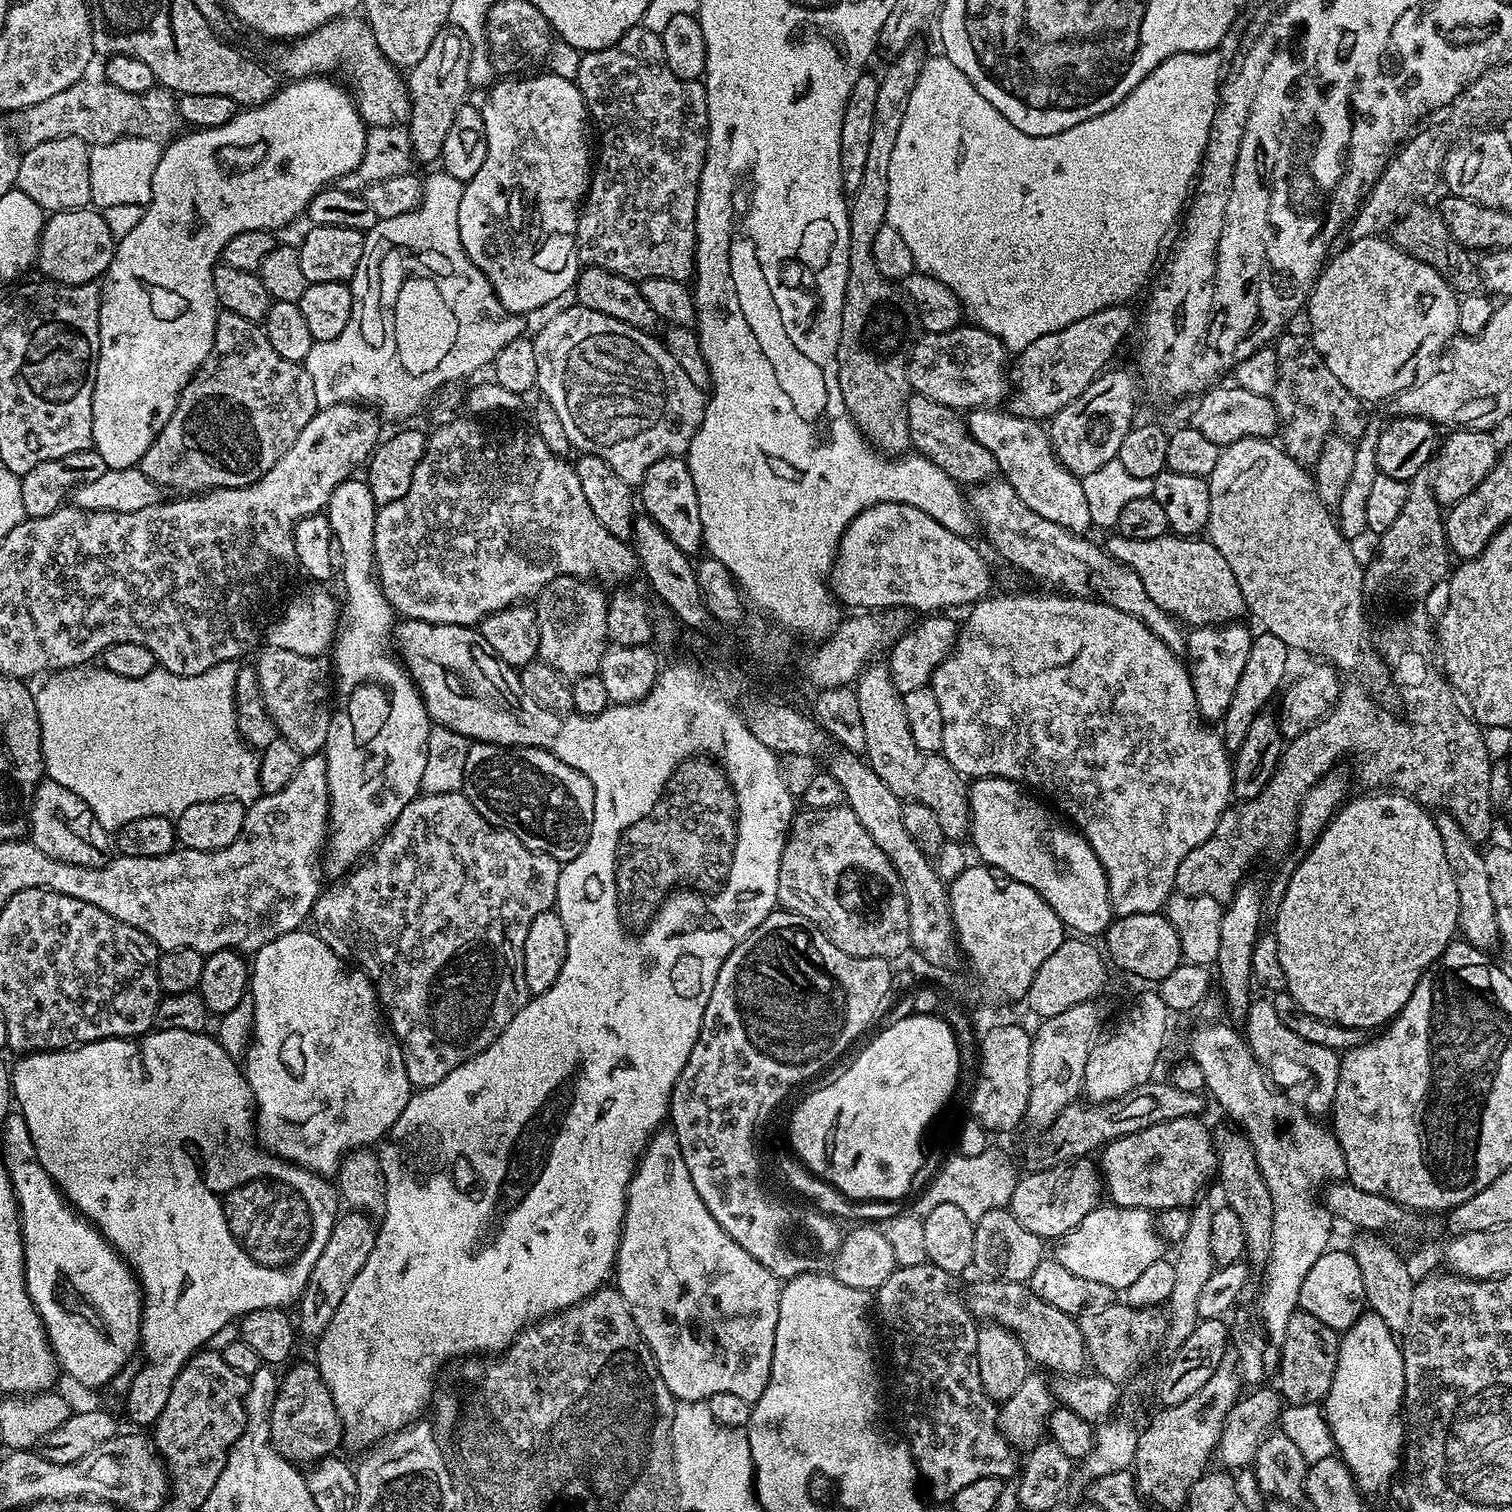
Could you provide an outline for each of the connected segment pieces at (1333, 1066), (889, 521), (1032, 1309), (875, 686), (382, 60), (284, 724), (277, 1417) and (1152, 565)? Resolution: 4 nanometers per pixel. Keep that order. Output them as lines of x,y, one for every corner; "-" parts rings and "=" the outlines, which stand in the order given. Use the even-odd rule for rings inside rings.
1268,998
1253,999
1248,1014
1242,1022
1242,1032
1247,1039
1248,1048
1256,1055
1256,1061
1279,1091
1283,1092
1289,1100
1299,1102
1310,1116
1320,1118
1323,1117
1323,1112
1324,1115
1331,1113
1340,1073
1340,1056
1337,1053
1331,1052
1326,1046
1314,1046
1314,1042
1306,1042
1306,1038
1298,1038
1298,1034
1294,1034
1294,1030
1290,1030
1286,1022
1278,1018
1278,1010
1274,1010
1271,999
=
896,502
875,504
859,512
850,522
848,529
844,531
844,536
841,538
840,545
836,551
836,560
832,564
830,577
832,595
840,601
845,609
852,608
848,610
883,610
886,608
915,610
915,608
918,608
922,610
921,613
930,614
939,610
952,610
948,608
960,608
963,604
968,604
967,606
975,605
989,595
988,587
992,584
992,576
988,573
988,564
984,561
983,554
971,544
972,542
969,537
954,534
954,530
946,530
946,526
942,526
942,522
930,518
930,514
926,514
914,506
906,506
=
985,1279
966,1292
966,1303
980,1322
1000,1324
1010,1329
1022,1342
1033,1365
1045,1364
1052,1374
1079,1376
1088,1364
1088,1347
1082,1338
1077,1317
1066,1314
1050,1302
1042,1302
1038,1294
1028,1289
1027,1283
=
873,662
860,673
854,684
856,697
858,698
858,710
862,710
862,731
866,734
866,746
863,755
869,766
894,790
894,794
908,800
921,800
938,817
942,826
942,834
945,841
963,841
970,832
970,813
968,810
969,781
940,752
923,752
914,742
910,734
910,726
906,722
906,710
904,709
903,695
896,689
894,682
888,673
887,663
=
356,14
341,16
338,20
326,22
310,34
281,43
277,47
280,49
272,56
276,63
275,71
285,72
288,78
297,81
305,76
332,74
336,67
340,67
348,79
347,87
356,101
356,108
365,125
374,128
398,128
407,125
412,116
412,99
405,77
382,54
367,19
359,20
358,17
=
269,647
262,653
254,667
258,674
260,696
267,707
268,716
274,721
277,733
300,752
302,756
317,755
323,751
326,735
332,721
332,674
326,670
319,657
294,654
285,648
=
315,1363
295,1364
287,1369
288,1373
283,1373
278,1398
272,1403
272,1415
268,1417
270,1434
278,1454
297,1466
312,1466
333,1455
336,1447
341,1447
344,1427
338,1418
334,1398
=
1167,534
1149,541
1134,541
1117,535
1115,559
1129,564
1144,587
1144,595
1157,608
1175,618
1181,625
1192,628
1221,626
1245,615
1242,590
1234,578
1234,570
1218,554
1206,538

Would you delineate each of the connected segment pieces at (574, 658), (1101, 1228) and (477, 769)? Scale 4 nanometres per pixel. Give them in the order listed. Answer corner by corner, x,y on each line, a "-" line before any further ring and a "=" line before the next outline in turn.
559,576
535,597
536,621
540,631
539,659
554,666
565,678
595,676
608,640
609,597
591,579
=
1097,1206
1067,1234
1055,1241
1054,1258
1073,1274
1123,1290
1152,1263
1165,1259
1166,1241
1158,1231
1157,1217
1146,1208
=
473,743
466,754
464,797
492,824
506,828
516,835
532,852
550,854
554,859
567,862
578,858
590,838
594,822
594,786
586,774
566,766
545,748
507,748
501,744

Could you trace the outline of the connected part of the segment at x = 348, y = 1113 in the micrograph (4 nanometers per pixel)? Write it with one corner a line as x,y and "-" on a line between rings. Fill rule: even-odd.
297,930
290,934
282,934
274,938
274,942
266,942
251,957
250,960
250,995
253,1000
253,1026
251,1043
242,1059
242,1071
248,1080
248,1088
252,1092
254,1101
254,1132
259,1143
269,1153
275,1154
282,1160
291,1164
298,1164
301,1168
309,1168
311,1172
318,1172
321,1176
331,1177
339,1172
340,1162
344,1155
354,1148
367,1148
383,1141
389,1130
398,1122
398,1114
406,1110
406,1102
412,1097
414,1091
406,1074
404,1065
406,1053
394,1039
385,1017
382,1015
380,1001
376,998
376,990
372,979
359,967
349,966
341,960
322,938
316,936
315,931

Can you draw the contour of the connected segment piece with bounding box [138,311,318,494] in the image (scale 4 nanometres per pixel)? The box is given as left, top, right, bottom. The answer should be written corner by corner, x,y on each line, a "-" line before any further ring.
221,311
216,317
210,354
192,375
191,382
181,390
174,414
170,414
170,422
162,426
150,450
142,454
138,467
161,489
177,488
180,494
244,488
260,480
262,474
266,474
266,470
270,470
270,466
274,466
274,462
294,446
294,438
302,434
302,426
306,426
317,411
314,382
303,363
295,364
277,354
257,321

